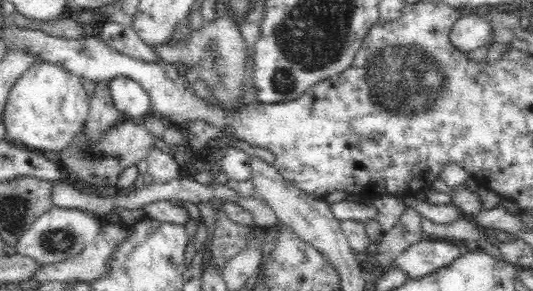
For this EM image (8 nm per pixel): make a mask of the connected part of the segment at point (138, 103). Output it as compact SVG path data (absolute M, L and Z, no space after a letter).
M125 77L111 79L108 89L114 107L133 121L143 118L151 110L149 94L134 80Z

